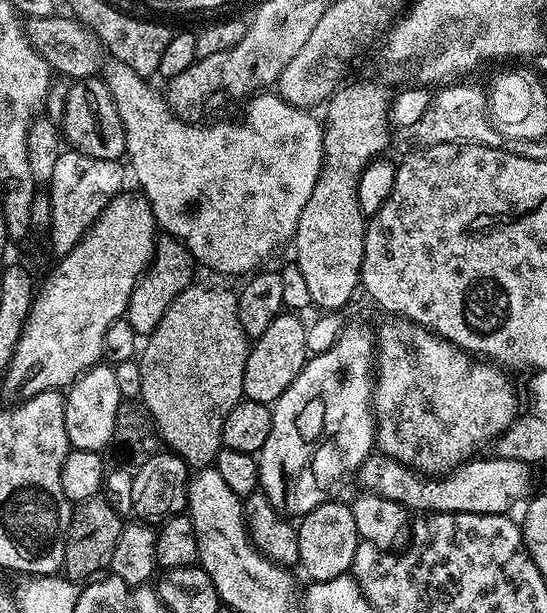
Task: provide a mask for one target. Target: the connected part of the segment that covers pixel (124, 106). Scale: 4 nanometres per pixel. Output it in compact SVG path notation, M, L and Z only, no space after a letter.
M112 62L104 70L103 78L109 86L111 97L117 106L119 121L123 121L125 130L125 155L133 162L131 175L137 178L140 194L151 205L153 215L157 218L158 228L164 234L171 235L179 240L193 256L198 264L210 267L213 271L218 271L221 275L241 275L248 276L256 272L262 266L264 259L269 259L281 246L288 244L292 240L293 234L297 231L299 217L303 205L307 205L307 197L311 197L311 189L315 189L317 179L321 176L322 164L325 162L325 132L319 119L313 116L306 108L296 107L281 98L277 93L257 93L244 104L245 116L238 123L213 123L210 127L200 127L202 124L197 121L181 119L172 109L169 108L166 96L161 95L155 88L149 87L150 80L144 75L135 73L131 65L123 65L119 62Z

